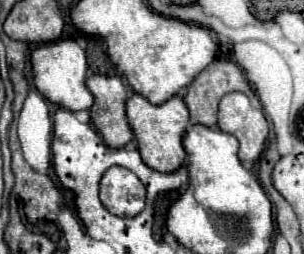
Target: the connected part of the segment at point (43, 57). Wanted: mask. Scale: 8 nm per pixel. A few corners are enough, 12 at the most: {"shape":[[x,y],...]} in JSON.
{"shape":[[74,40],[32,52],[34,86],[72,112],[90,110],[88,60]]}

